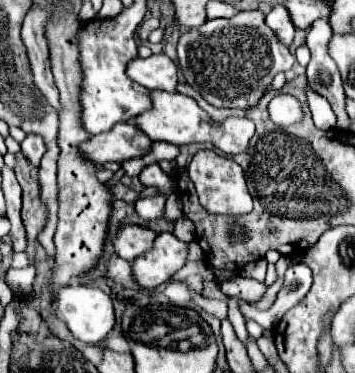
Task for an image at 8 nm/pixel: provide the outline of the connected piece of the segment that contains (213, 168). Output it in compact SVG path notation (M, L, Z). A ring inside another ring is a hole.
M202 149L192 157L188 165L188 175L198 191L202 207L206 207L210 213L240 217L252 211L252 195L246 189L242 167L234 159L218 155L213 150Z

